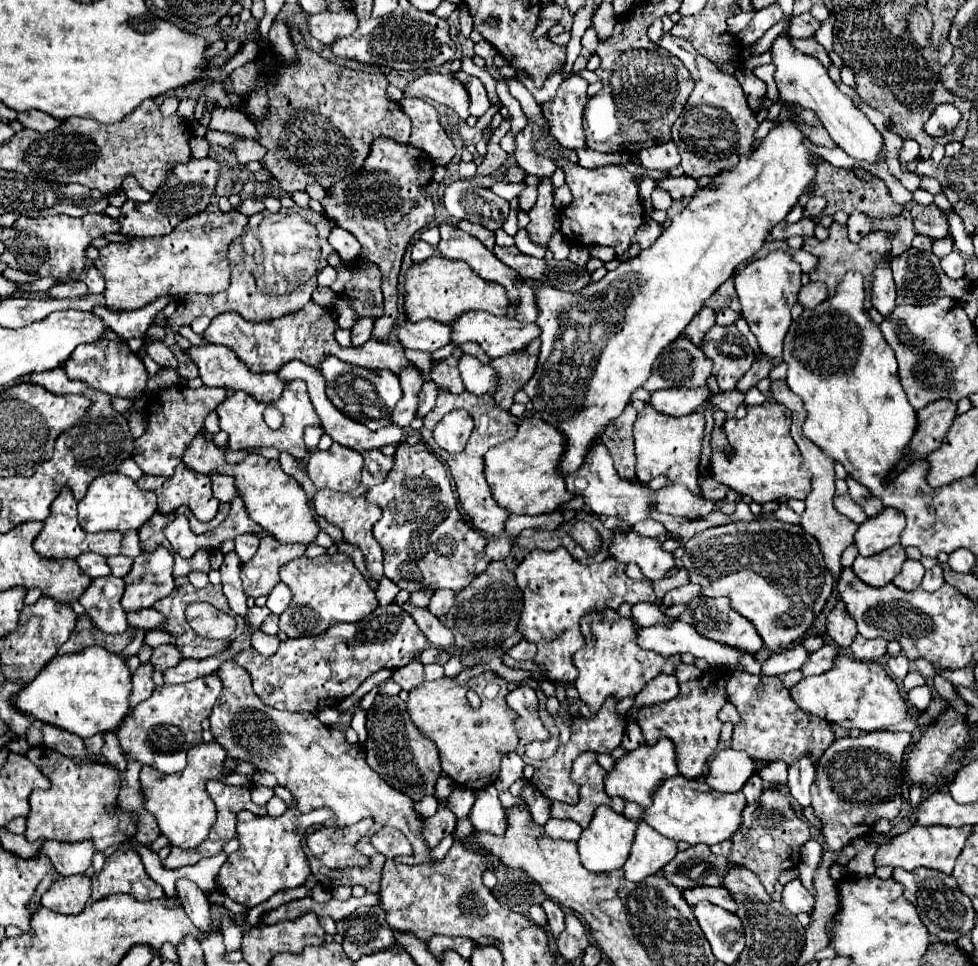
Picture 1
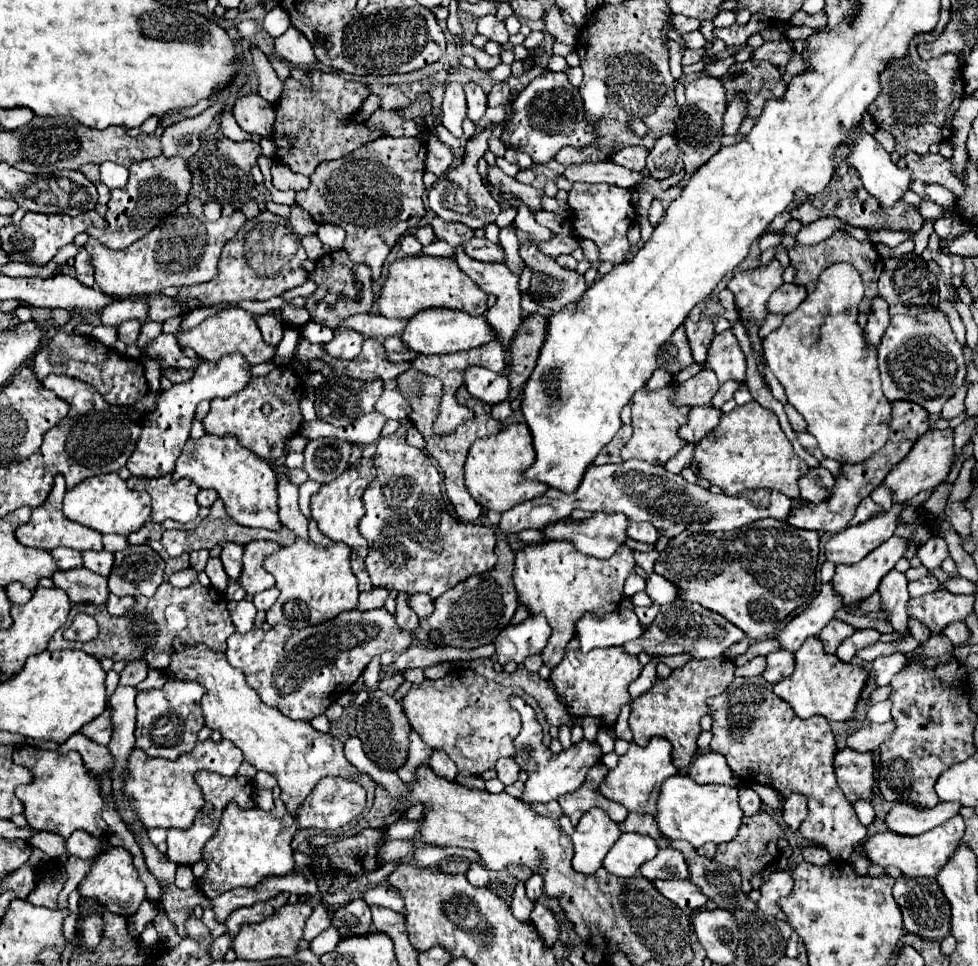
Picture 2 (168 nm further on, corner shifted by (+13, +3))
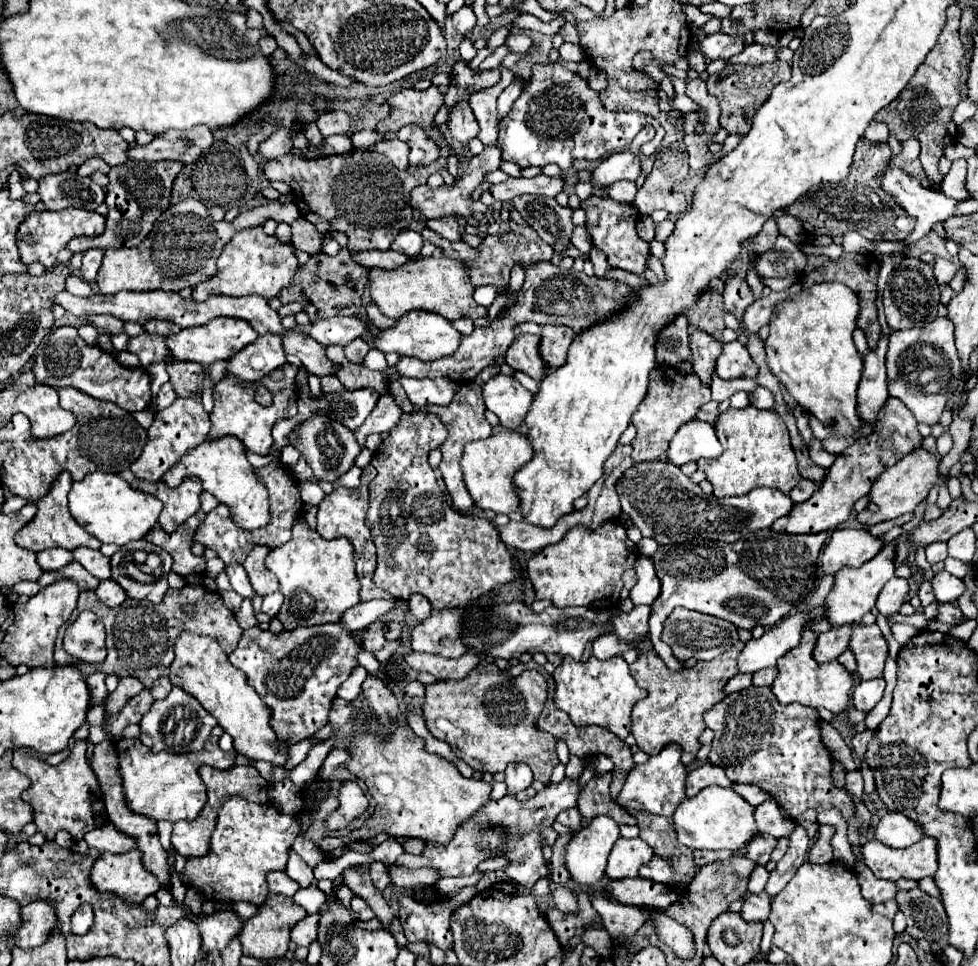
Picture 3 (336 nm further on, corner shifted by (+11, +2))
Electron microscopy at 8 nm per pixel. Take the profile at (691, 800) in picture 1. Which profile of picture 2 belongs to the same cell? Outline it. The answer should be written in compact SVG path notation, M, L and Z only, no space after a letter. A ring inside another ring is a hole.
M681 774L663 782L663 788L661 788L661 794L657 800L657 808L659 808L659 812L655 816L655 822L657 822L659 830L665 836L669 836L671 840L687 840L693 848L699 848L707 842L723 844L723 842L733 840L739 832L741 818L743 818L743 810L739 806L739 790L735 786L701 786L701 784L695 784L689 776L681 776Z

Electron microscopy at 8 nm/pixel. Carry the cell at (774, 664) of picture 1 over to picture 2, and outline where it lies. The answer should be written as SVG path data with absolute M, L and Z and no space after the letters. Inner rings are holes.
M757 656L751 662L747 662L745 666L739 666L735 674L737 676L759 676L763 668L765 668L765 656Z

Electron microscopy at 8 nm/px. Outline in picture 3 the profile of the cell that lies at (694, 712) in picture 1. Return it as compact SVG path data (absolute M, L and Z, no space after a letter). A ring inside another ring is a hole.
M739 641L729 651L725 651L723 657L713 661L699 661L695 667L687 667L677 673L669 671L655 651L639 651L637 661L631 665L631 673L649 695L635 703L631 713L631 733L635 735L637 747L647 755L655 755L663 749L663 745L677 743L683 749L683 763L691 765L701 745L699 735L705 729L703 713L719 699L723 699L723 687L731 677L737 675L737 655L741 649L743 643Z

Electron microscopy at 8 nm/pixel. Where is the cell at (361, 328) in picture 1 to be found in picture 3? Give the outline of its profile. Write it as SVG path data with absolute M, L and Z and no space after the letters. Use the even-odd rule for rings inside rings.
M353 339L349 345L343 347L343 351L345 351L345 357L351 363L359 363L361 365L363 359L365 359L365 355L367 355L367 351L369 351L369 343L363 341L363 339Z

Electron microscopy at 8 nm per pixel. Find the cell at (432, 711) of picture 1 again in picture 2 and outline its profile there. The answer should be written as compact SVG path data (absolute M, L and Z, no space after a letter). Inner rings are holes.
M451 670L441 680L423 680L419 686L413 686L403 698L403 710L409 718L409 724L419 732L419 736L431 748L441 748L457 764L459 770L467 770L473 776L481 776L485 770L495 768L495 762L505 756L515 756L513 740L521 730L519 712L511 708L509 696L521 696L537 712L537 718L543 726L543 744L549 746L549 724L541 708L535 708L535 700L519 688L505 688L497 682L491 682L471 670Z

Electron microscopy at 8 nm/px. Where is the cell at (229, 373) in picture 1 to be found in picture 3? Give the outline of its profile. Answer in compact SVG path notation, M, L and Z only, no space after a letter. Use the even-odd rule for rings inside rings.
M143 333L143 335L139 335L139 337L133 337L133 339L129 341L127 351L135 353L145 369L149 369L153 363L161 363L161 361L169 361L169 363L171 363L171 361L173 361L171 353L167 351L165 337L161 337L161 335Z

